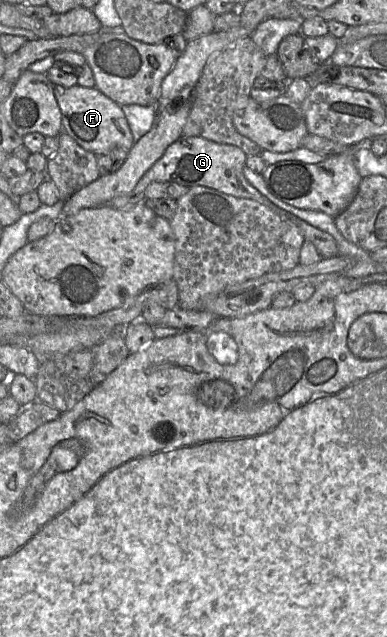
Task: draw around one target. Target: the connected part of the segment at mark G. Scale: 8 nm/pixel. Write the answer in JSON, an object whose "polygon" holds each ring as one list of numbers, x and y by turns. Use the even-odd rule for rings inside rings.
{"polygon":[[182,136,172,143,151,168,142,176,130,192,113,198,108,205,116,209,126,209,145,202,145,190,153,182,174,182,187,187,203,186,237,198,253,199,266,206,265,197,246,179,244,168,247,155,240,148,219,144,200,137]]}

